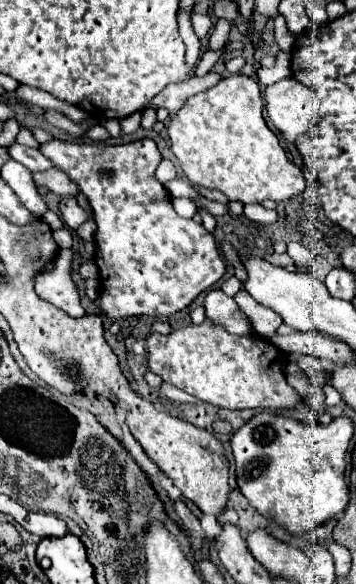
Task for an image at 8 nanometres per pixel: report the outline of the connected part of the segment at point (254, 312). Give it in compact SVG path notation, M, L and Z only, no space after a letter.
M240 290L240 292L234 296L234 300L236 300L236 304L242 308L242 312L248 314L254 330L256 330L260 336L271 338L276 334L276 330L278 330L279 326L283 323L282 318L280 318L274 310L258 304L246 290Z

